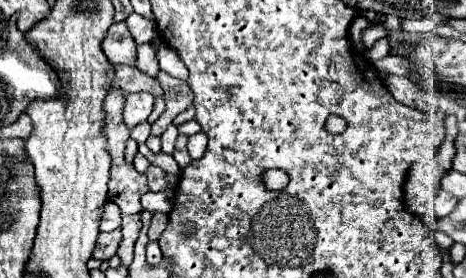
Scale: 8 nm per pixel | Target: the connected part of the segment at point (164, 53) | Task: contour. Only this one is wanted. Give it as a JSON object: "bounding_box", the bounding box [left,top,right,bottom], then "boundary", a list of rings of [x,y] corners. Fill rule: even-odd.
{"bounding_box":[157,45,187,79],"boundary":[[[161,45],[157,49],[157,59],[159,59],[159,67],[163,71],[167,71],[169,75],[173,77],[179,77],[179,79],[187,79],[187,67],[185,63],[181,63],[181,57],[177,55],[175,49],[171,49],[169,45]]]}

